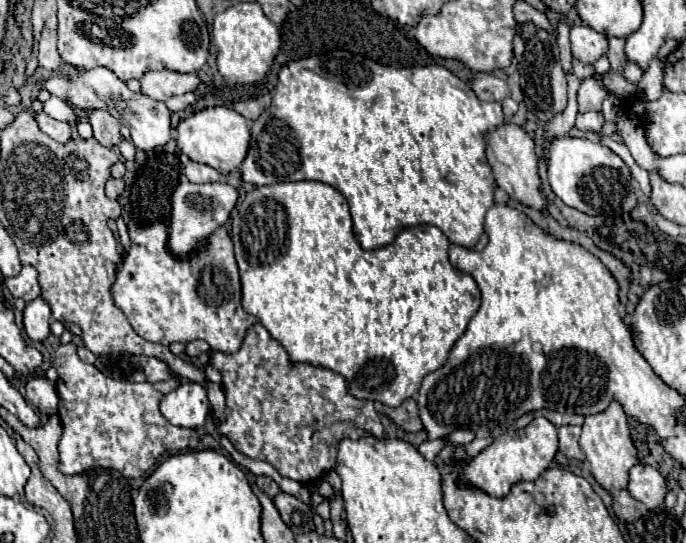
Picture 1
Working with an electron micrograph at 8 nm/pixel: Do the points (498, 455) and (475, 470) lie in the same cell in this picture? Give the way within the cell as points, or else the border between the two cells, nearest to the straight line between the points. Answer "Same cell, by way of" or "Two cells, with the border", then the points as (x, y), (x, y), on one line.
Same cell, by way of (485, 458)

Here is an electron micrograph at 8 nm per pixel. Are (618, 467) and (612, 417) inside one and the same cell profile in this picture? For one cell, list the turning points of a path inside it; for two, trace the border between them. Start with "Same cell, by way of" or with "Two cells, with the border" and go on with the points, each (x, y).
Same cell, by way of (610, 442)

